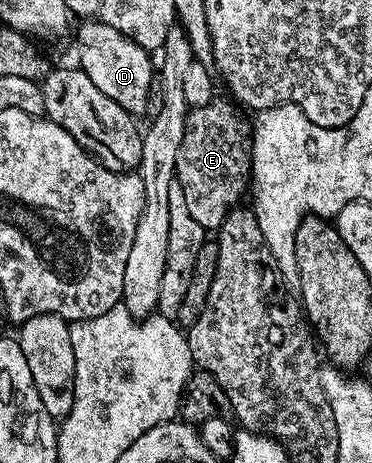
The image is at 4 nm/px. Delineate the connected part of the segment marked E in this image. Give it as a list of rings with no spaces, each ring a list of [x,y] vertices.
[[[215,98],[204,106],[190,108],[176,155],[176,184],[184,190],[188,214],[207,230],[221,228],[231,208],[241,201],[238,199],[242,191],[248,188],[248,152],[244,144],[242,148],[242,120],[238,117],[239,109],[230,104]]]

